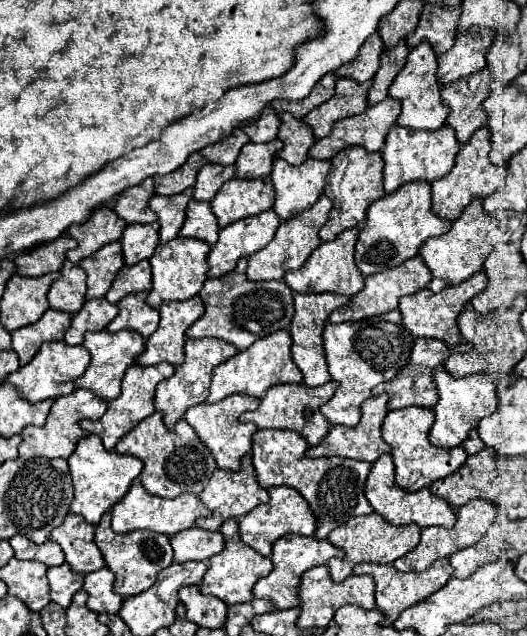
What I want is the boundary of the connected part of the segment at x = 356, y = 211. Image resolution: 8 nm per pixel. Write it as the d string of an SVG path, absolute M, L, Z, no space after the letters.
M348 146L332 158L332 168L328 172L326 186L324 186L324 194L332 200L332 210L330 210L326 224L320 230L322 242L334 240L340 232L344 232L348 228L360 228L364 224L368 206L374 200L384 196L382 168L384 168L384 162L382 162L380 152L370 154L370 152L366 152L364 148L358 148L358 146Z

